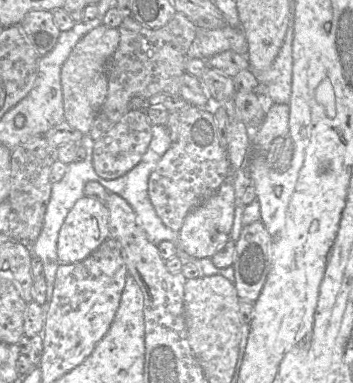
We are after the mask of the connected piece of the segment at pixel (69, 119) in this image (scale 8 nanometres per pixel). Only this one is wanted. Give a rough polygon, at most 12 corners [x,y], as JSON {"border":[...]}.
{"border":[[103,23],[61,69],[64,119],[88,134],[108,92],[120,40]]}

